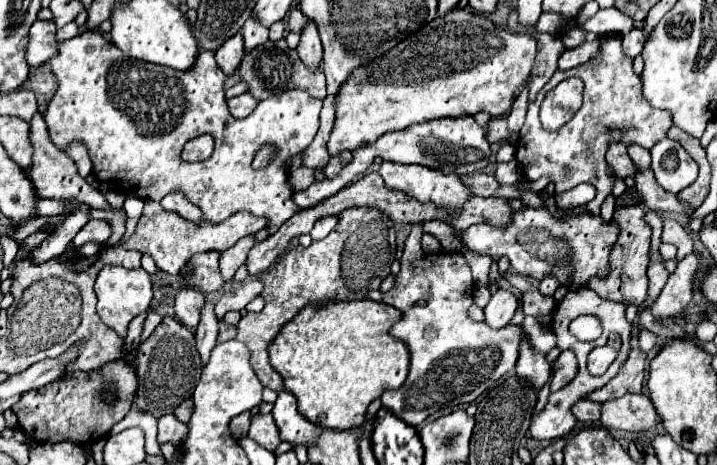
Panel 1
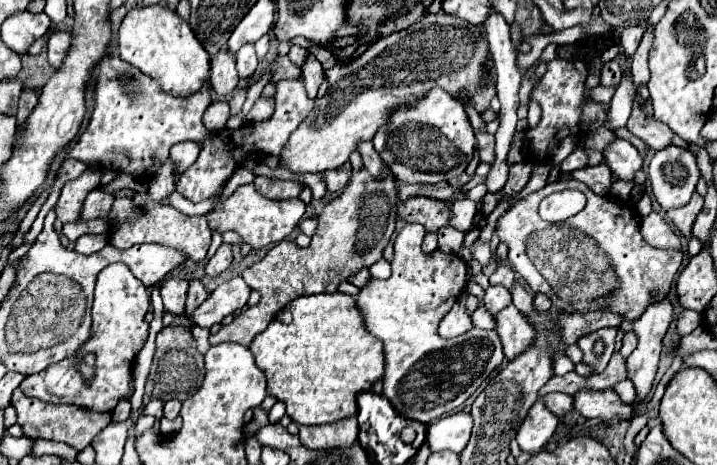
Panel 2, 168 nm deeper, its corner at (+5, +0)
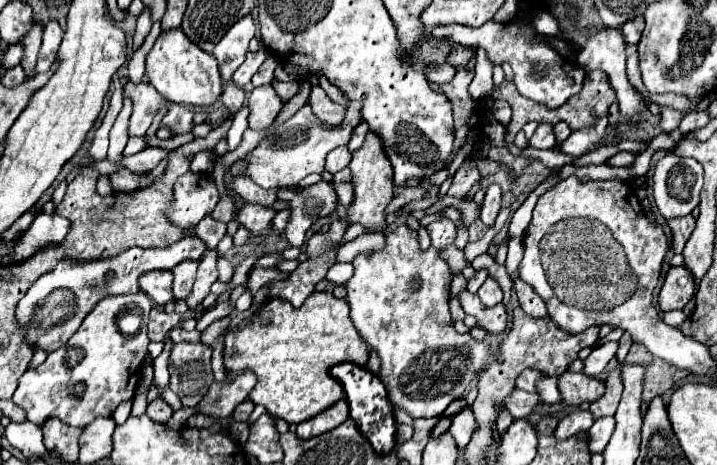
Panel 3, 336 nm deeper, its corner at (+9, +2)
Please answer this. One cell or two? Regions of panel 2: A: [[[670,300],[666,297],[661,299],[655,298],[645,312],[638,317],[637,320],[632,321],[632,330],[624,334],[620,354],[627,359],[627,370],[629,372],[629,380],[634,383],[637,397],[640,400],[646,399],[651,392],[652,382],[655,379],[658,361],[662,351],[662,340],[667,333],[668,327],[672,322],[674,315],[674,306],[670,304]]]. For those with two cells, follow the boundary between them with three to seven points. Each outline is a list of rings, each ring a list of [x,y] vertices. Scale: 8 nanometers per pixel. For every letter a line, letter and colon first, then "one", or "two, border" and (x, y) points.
A: two, border (634, 331), (637, 343), (627, 358)

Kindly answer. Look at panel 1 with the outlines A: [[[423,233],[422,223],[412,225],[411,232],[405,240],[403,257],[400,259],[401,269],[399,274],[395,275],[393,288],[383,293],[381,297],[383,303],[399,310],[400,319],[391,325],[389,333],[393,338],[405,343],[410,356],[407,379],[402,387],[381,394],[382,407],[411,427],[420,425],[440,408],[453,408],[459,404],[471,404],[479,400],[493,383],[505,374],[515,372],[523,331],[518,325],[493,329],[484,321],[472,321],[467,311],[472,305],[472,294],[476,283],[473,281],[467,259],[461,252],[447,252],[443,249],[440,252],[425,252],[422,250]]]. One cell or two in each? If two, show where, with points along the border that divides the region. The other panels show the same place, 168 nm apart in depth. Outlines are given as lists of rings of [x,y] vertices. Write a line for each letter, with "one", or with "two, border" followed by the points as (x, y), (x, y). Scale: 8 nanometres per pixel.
A: one

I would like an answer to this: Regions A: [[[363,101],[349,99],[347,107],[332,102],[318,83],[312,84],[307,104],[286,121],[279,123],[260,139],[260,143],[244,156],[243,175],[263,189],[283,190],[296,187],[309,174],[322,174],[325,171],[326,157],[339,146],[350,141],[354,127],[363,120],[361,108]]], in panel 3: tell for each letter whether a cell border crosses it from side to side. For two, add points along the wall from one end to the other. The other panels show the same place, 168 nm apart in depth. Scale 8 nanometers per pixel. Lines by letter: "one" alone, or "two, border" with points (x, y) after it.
A: two, border (307, 103), (311, 111), (329, 126), (339, 125), (342, 122), (347, 107)

